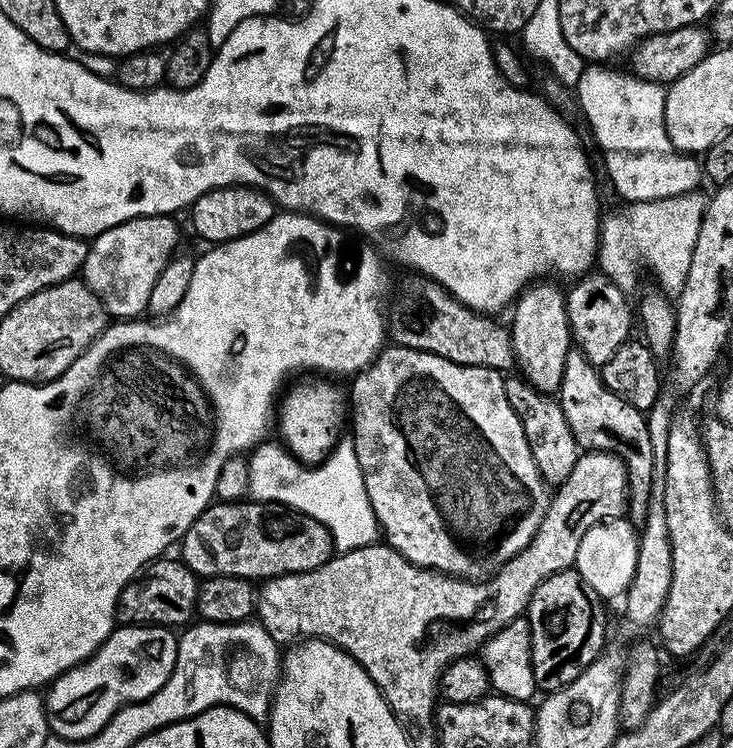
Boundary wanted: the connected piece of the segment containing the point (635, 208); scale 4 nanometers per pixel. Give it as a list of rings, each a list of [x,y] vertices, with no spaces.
[[[695,190],[686,192],[664,199],[654,199],[652,201],[638,201],[625,203],[622,210],[608,213],[600,222],[600,240],[597,248],[597,267],[604,275],[625,295],[633,295],[636,286],[636,267],[642,266],[648,268],[656,278],[657,287],[668,297],[677,297],[684,288],[690,262],[692,260],[693,248],[698,238],[698,230],[702,222],[703,214],[707,206],[707,195],[700,194],[701,191]]]

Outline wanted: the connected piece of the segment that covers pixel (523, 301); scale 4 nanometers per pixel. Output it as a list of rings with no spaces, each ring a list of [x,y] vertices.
[[[533,282],[516,297],[512,312],[512,349],[519,375],[545,394],[560,391],[566,354],[573,349],[572,331],[566,314],[566,292],[556,282]]]

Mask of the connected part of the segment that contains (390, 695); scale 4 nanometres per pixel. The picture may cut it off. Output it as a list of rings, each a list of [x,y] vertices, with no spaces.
[[[584,452],[578,458],[574,470],[570,470],[570,478],[566,478],[566,482],[562,482],[555,491],[551,493],[548,501],[548,509],[546,510],[546,518],[542,518],[542,526],[538,526],[538,534],[534,534],[534,538],[526,546],[526,550],[522,550],[517,556],[507,560],[503,566],[487,578],[465,580],[458,576],[450,576],[446,572],[437,572],[434,568],[420,568],[417,564],[410,563],[402,554],[395,552],[387,542],[377,542],[368,544],[364,548],[355,548],[349,552],[333,555],[332,559],[327,560],[325,564],[309,572],[295,572],[294,574],[286,574],[285,576],[268,577],[267,580],[259,585],[255,604],[255,615],[258,617],[259,624],[275,638],[277,645],[288,646],[293,642],[299,641],[301,638],[319,638],[336,645],[338,648],[343,648],[349,656],[354,657],[355,660],[367,670],[368,677],[380,687],[380,692],[383,694],[384,700],[391,706],[397,717],[403,718],[405,721],[431,721],[434,716],[434,709],[438,704],[436,694],[438,698],[438,685],[441,683],[441,673],[444,671],[444,668],[453,660],[475,653],[478,645],[481,645],[489,636],[493,636],[494,633],[505,628],[510,622],[514,622],[514,618],[524,616],[528,611],[528,603],[536,587],[546,578],[550,578],[550,574],[558,574],[562,570],[566,570],[575,565],[576,559],[578,558],[578,546],[579,543],[582,542],[583,535],[596,524],[601,524],[609,518],[619,517],[621,513],[625,511],[627,495],[628,469],[625,468],[624,463],[616,456],[611,456],[608,452]]]

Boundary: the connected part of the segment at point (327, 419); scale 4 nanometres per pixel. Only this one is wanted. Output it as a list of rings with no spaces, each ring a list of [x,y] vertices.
[[[312,378],[312,379],[316,379],[316,380],[300,380],[297,382],[296,385],[293,386],[292,389],[290,389],[291,387],[289,387],[287,391],[283,393],[283,396],[285,395],[284,401],[282,401],[280,404],[280,436],[281,438],[279,437],[279,439],[282,441],[283,447],[286,448],[288,452],[292,453],[293,456],[295,456],[298,460],[301,461],[301,463],[306,464],[306,465],[317,465],[320,463],[320,461],[324,460],[328,456],[328,453],[331,452],[332,449],[335,448],[338,443],[338,435],[336,436],[336,431],[339,430],[340,423],[342,423],[343,420],[345,423],[345,420],[346,420],[345,393],[343,396],[343,394],[340,393],[339,390],[336,389],[335,386],[332,385],[330,381],[328,381],[331,379],[328,379],[328,378]]]

